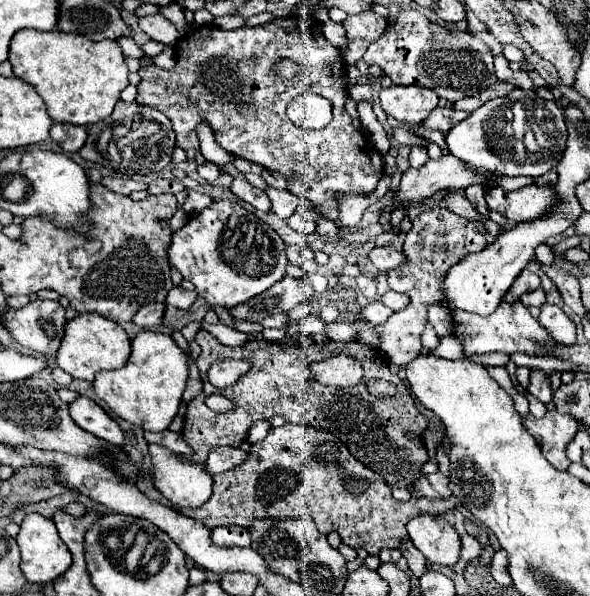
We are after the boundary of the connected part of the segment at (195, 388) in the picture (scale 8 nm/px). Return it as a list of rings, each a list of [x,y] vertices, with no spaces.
[[[188,361],[188,365],[190,365],[190,375],[188,375],[188,387],[184,391],[184,403],[190,403],[202,391],[202,381],[200,381],[198,367],[192,361]]]

